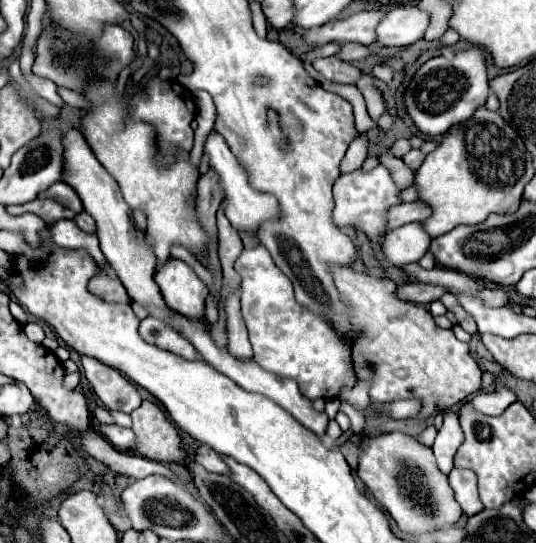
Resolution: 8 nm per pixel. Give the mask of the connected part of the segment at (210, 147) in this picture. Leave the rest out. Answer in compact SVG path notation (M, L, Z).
M212 131L212 133L206 137L204 153L206 153L208 159L210 159L210 169L214 169L216 175L218 175L218 183L220 183L222 193L224 193L224 199L222 199L224 215L228 217L228 221L232 223L234 229L256 233L256 229L258 229L260 223L268 221L270 217L274 219L274 215L278 213L278 203L276 203L276 199L274 199L272 195L266 195L266 193L256 191L256 189L252 189L252 187L248 185L248 177L246 177L244 169L240 167L240 163L236 161L236 157L232 155L232 151L228 149L226 141L222 139L222 135L218 135L216 131Z

